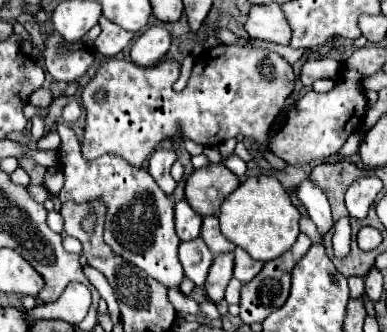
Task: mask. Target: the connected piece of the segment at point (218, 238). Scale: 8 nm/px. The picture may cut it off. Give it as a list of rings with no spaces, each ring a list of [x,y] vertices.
[[[206,216],[202,222],[202,232],[200,236],[204,238],[206,246],[214,252],[214,254],[222,254],[222,252],[234,252],[236,244],[232,244],[222,232],[220,232],[220,224],[218,224],[218,216]]]

